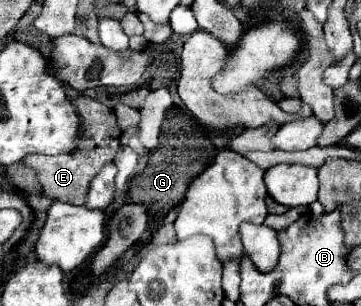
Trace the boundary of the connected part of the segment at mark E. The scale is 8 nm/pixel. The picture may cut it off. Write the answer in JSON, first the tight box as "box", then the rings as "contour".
{"box":[23,139,119,205],"contour":[[[105,139],[105,145],[97,145],[91,151],[73,151],[67,155],[55,155],[55,157],[47,157],[47,155],[29,155],[27,159],[23,159],[23,163],[31,169],[35,169],[39,183],[43,187],[43,195],[47,195],[49,199],[61,199],[65,203],[71,205],[83,205],[89,181],[93,179],[95,171],[99,171],[105,163],[113,161],[115,153],[119,149],[119,139]]]}

